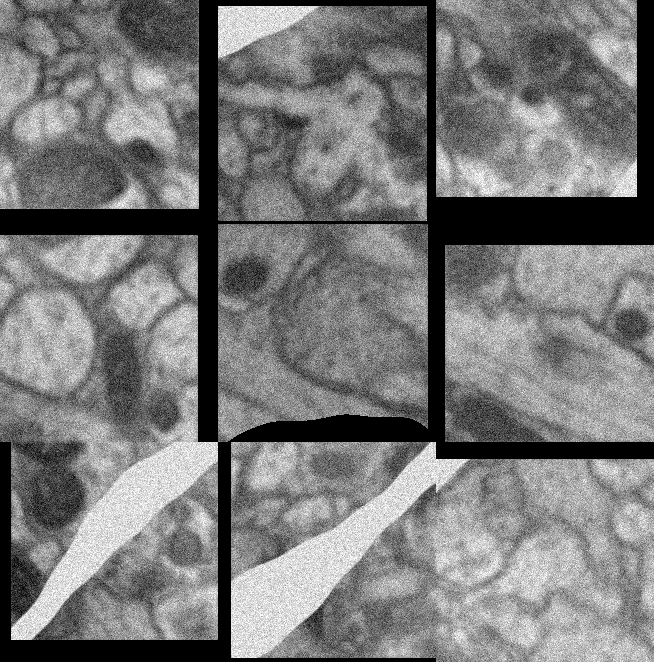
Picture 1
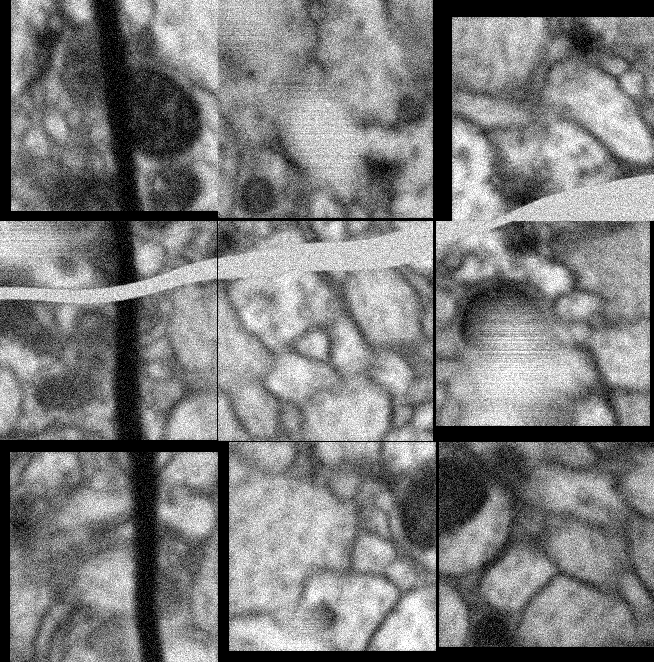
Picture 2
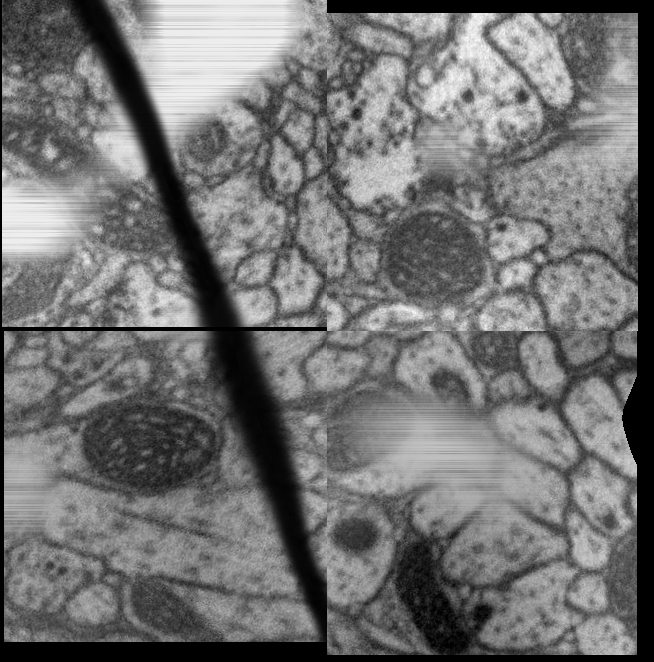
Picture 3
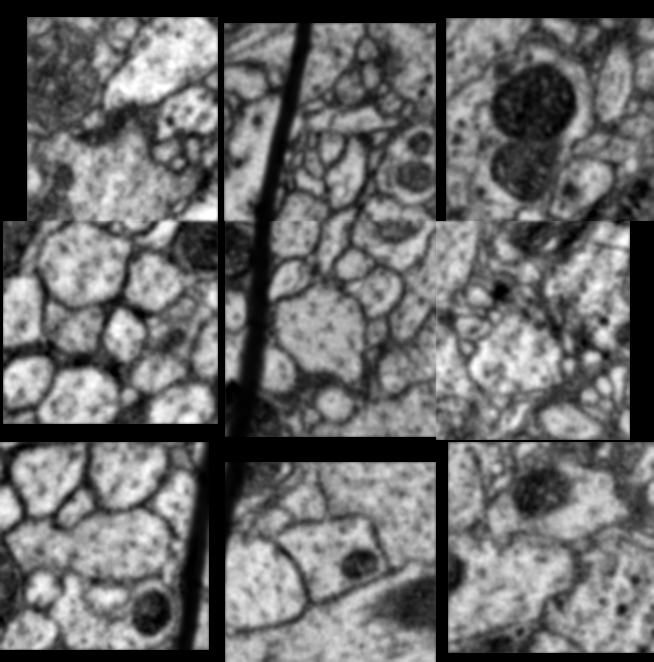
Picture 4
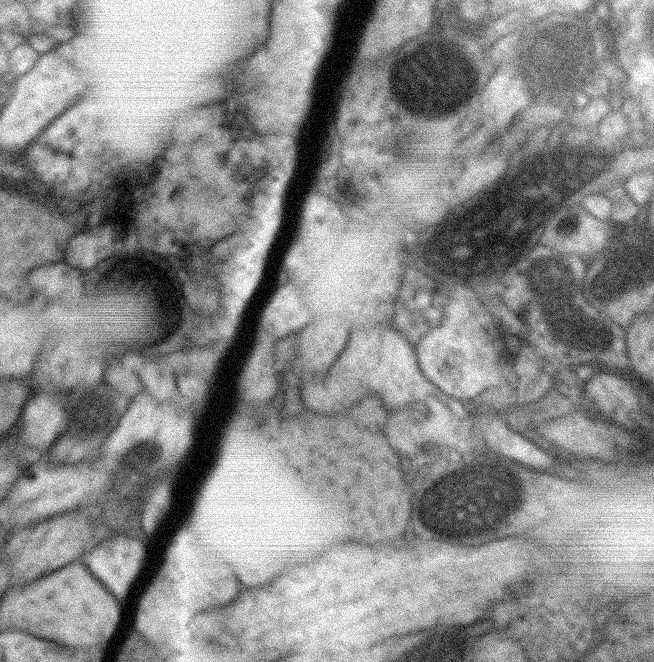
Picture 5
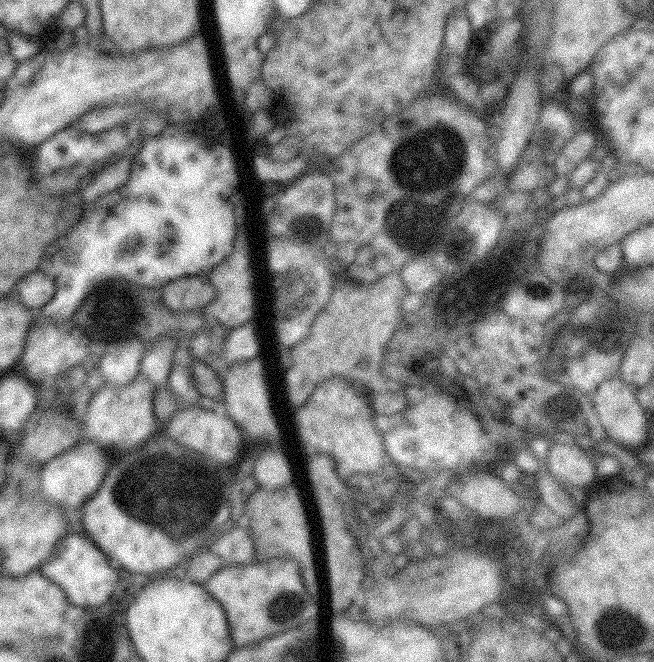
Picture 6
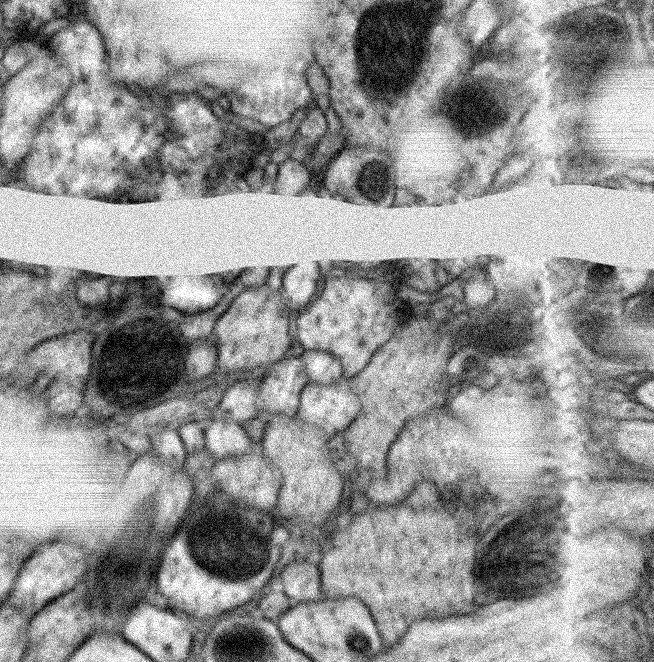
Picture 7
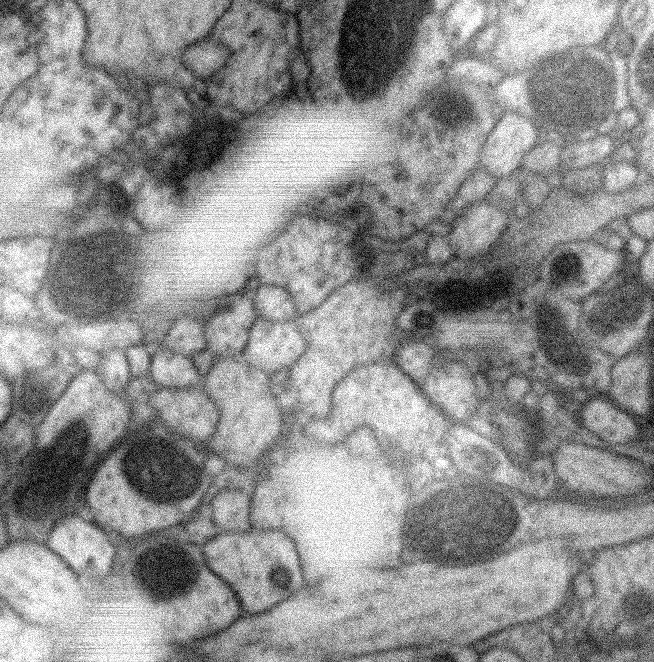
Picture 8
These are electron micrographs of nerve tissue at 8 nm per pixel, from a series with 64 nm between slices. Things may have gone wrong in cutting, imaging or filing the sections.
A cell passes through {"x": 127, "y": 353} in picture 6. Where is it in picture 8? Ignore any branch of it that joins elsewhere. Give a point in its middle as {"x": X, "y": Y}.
{"x": 114, "y": 371}

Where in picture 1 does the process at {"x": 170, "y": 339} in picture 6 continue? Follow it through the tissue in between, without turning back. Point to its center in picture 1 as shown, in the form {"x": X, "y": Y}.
{"x": 112, "y": 68}

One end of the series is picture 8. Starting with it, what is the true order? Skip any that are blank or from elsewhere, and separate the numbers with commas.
8, 7, 3, 5, 2, 1, 4, 6

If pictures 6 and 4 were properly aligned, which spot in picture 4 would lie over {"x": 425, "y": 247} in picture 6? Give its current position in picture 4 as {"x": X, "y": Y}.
{"x": 539, "y": 192}

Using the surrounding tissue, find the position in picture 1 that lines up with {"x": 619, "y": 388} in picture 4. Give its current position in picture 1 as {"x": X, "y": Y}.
{"x": 337, "y": 516}

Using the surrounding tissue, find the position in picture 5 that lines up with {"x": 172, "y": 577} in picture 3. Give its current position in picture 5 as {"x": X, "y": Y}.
{"x": 427, "y": 624}

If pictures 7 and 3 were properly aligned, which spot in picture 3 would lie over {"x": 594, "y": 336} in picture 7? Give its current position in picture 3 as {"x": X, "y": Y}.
{"x": 47, "y": 279}

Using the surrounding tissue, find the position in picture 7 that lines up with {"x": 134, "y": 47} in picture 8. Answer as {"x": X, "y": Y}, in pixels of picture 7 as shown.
{"x": 152, "y": 65}

